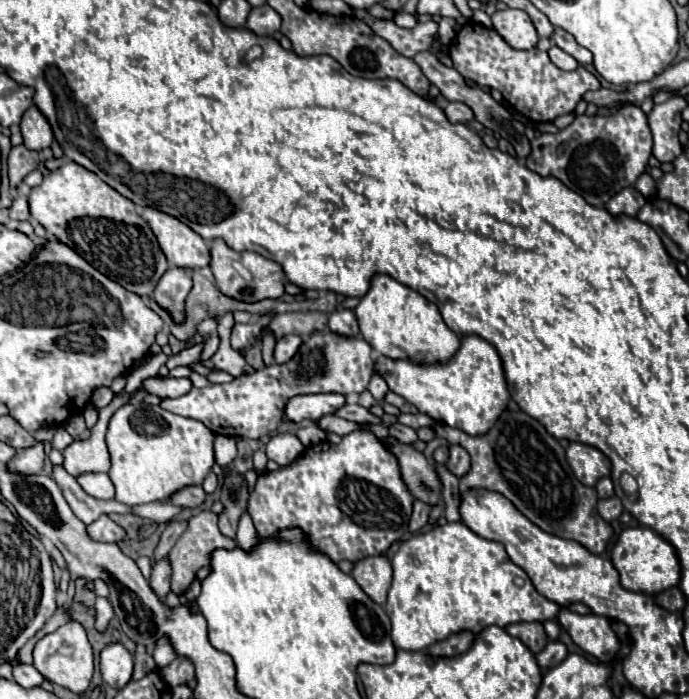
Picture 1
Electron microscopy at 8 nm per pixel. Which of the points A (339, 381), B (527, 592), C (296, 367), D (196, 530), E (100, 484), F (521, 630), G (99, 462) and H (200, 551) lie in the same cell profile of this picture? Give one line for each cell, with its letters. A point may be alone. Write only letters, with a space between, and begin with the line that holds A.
A C
B
D H
E
F
G

